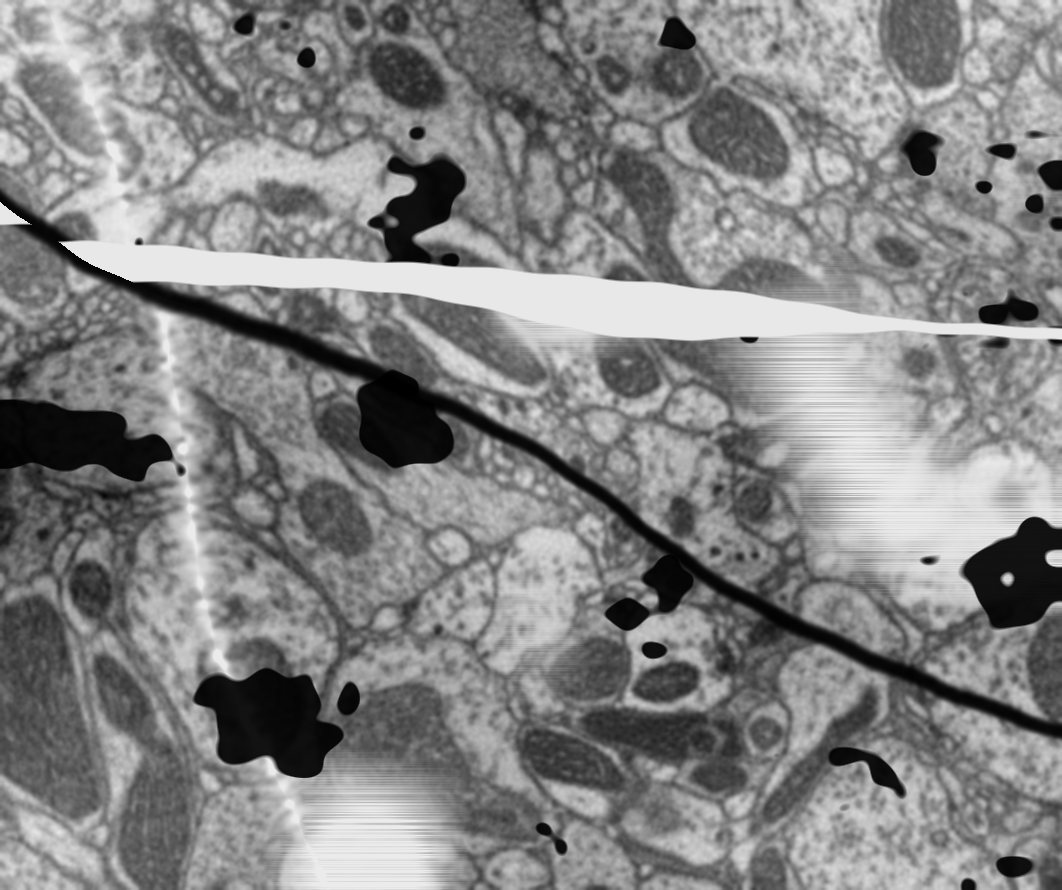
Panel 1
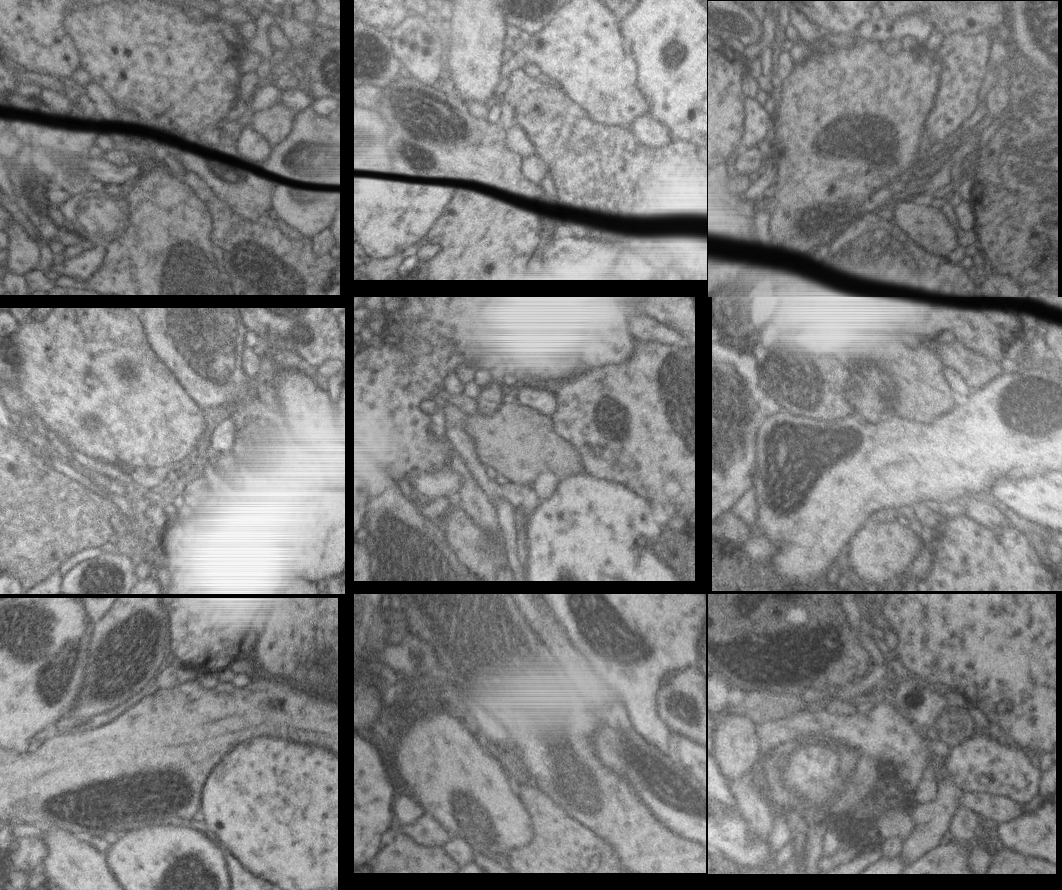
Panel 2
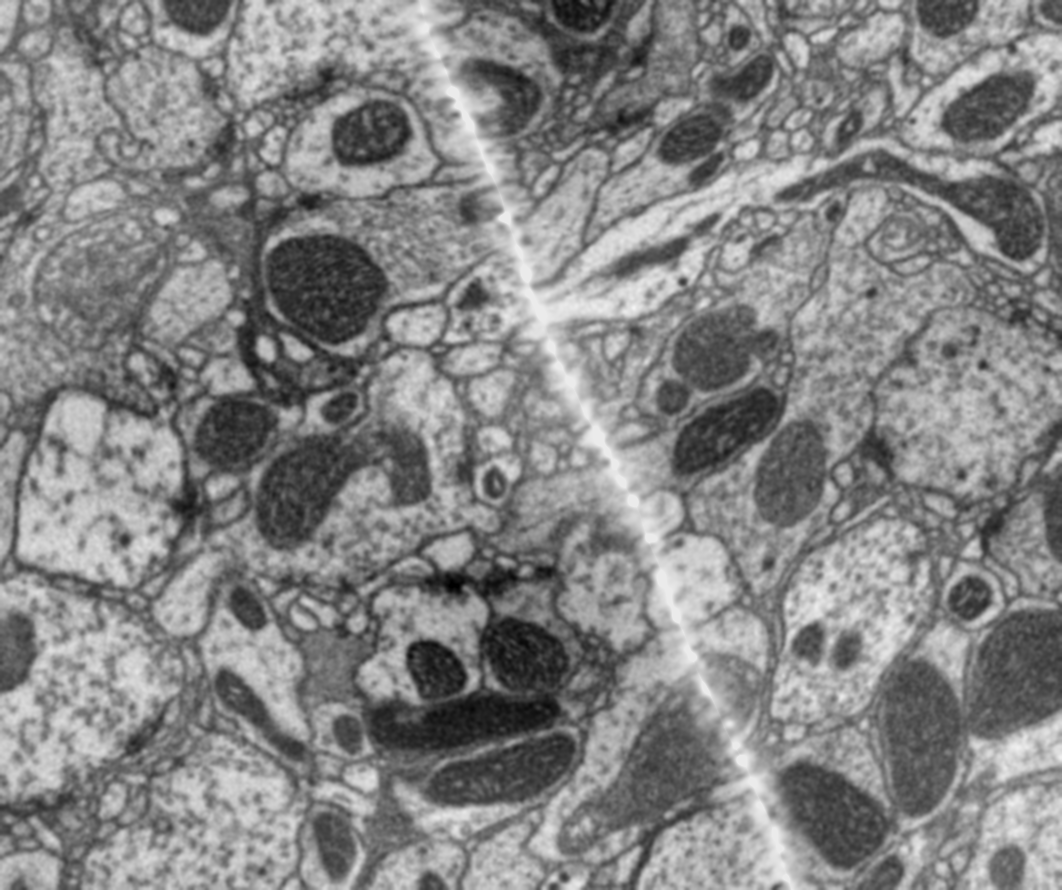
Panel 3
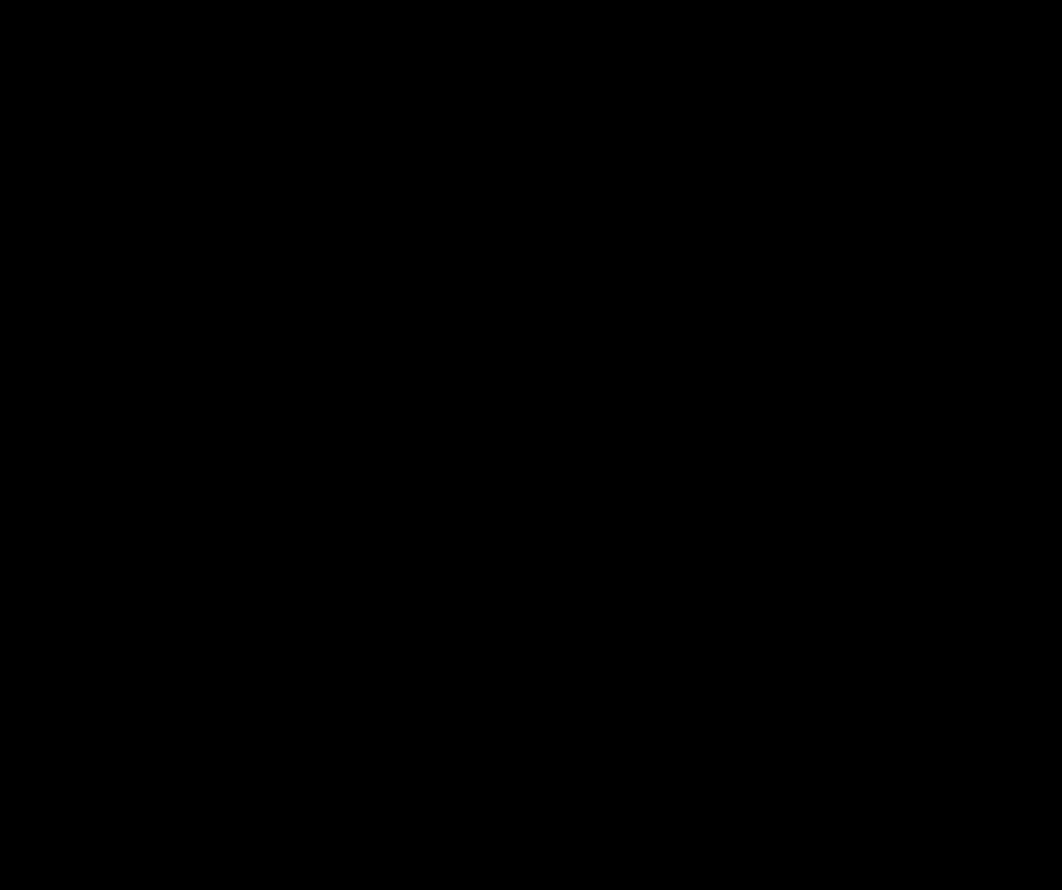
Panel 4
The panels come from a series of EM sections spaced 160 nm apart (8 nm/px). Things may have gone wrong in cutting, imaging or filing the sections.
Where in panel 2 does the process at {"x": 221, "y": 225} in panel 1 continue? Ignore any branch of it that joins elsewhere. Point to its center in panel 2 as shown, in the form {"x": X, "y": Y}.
{"x": 166, "y": 265}

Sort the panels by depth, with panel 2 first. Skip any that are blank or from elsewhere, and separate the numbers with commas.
2, 3, 1

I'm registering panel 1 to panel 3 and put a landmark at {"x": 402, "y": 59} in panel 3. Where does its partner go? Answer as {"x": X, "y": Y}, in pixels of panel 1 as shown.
{"x": 715, "y": 30}

